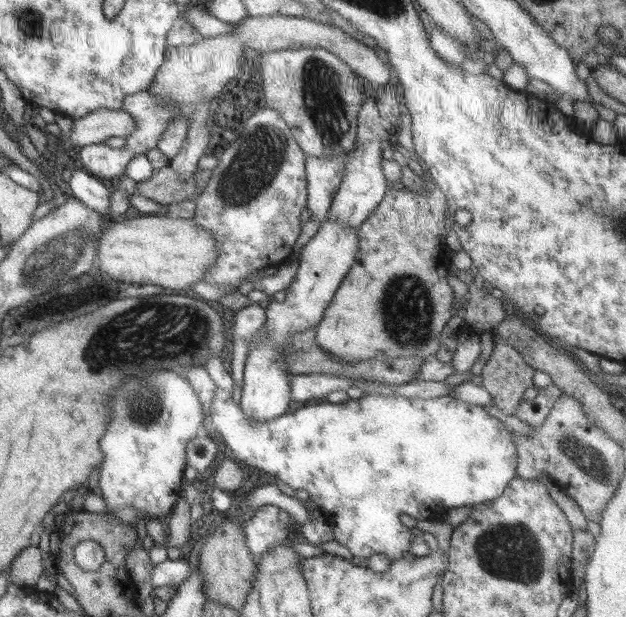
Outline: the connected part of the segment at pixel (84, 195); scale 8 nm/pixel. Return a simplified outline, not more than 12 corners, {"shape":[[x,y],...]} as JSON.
{"shape":[[74,169],[70,197],[108,213],[110,193],[88,171]]}

